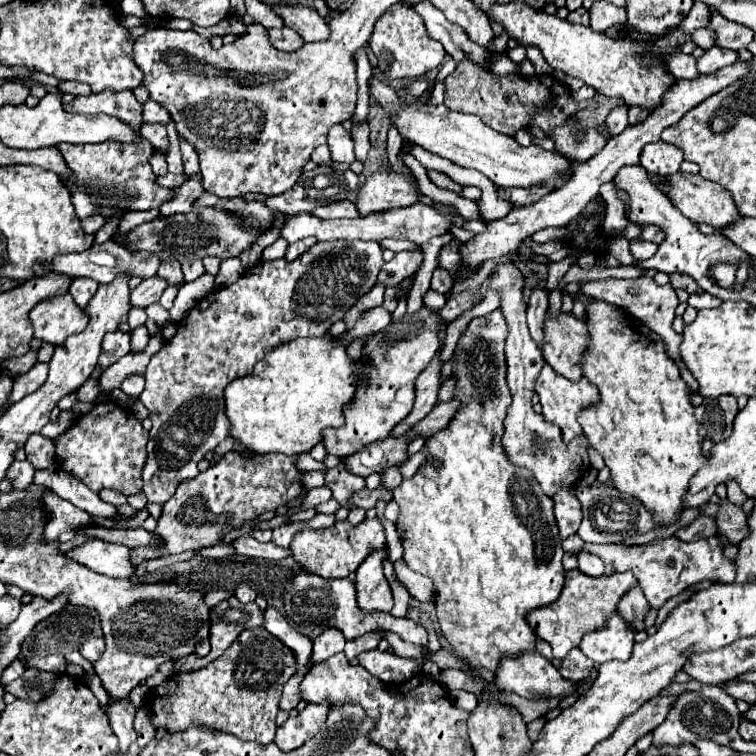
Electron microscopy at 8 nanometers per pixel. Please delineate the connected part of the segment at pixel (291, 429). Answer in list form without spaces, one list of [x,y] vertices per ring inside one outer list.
[[[330,333],[324,335],[324,337],[318,337],[318,339],[292,339],[288,343],[282,343],[274,349],[274,353],[268,353],[262,361],[258,361],[258,365],[254,365],[252,373],[246,375],[246,377],[240,377],[238,381],[232,381],[228,387],[226,387],[226,413],[230,417],[230,423],[232,423],[232,429],[230,429],[230,435],[234,439],[238,439],[246,449],[254,451],[254,453],[284,453],[284,455],[300,455],[300,453],[308,453],[318,441],[322,441],[322,431],[328,429],[328,427],[342,427],[344,425],[344,407],[348,403],[352,403],[354,399],[354,391],[356,391],[356,385],[358,385],[358,377],[354,375],[354,361],[348,357],[346,353],[346,347],[342,345],[342,341],[336,341],[336,337],[332,337]]]

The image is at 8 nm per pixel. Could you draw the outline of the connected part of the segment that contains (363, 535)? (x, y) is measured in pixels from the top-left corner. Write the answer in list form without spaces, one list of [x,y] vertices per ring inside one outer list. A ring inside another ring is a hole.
[[[364,519],[358,525],[350,525],[348,521],[336,521],[330,529],[322,529],[322,531],[306,529],[298,533],[298,537],[294,537],[290,547],[294,549],[292,557],[308,573],[334,579],[334,577],[348,577],[352,571],[358,569],[358,565],[364,561],[364,557],[372,549],[382,547],[384,543],[386,543],[386,533],[384,533],[384,525],[380,523],[380,519]]]

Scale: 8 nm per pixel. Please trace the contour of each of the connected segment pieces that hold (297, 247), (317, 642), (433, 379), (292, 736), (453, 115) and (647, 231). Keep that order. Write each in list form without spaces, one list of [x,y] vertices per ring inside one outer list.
[[[306,237],[306,239],[302,239],[302,241],[292,243],[292,245],[288,247],[288,251],[286,251],[286,259],[288,259],[288,261],[294,261],[296,257],[300,257],[306,249],[310,249],[310,247],[316,245],[316,243],[318,243],[316,237]]]
[[[330,627],[330,629],[322,631],[314,639],[314,663],[324,661],[326,657],[332,657],[334,653],[344,651],[344,643],[346,643],[346,639],[344,639],[344,635],[342,635],[340,629]]]
[[[440,317],[440,331],[438,331],[438,339],[440,339],[440,349],[438,349],[438,353],[436,353],[436,357],[434,357],[434,361],[430,361],[430,365],[418,375],[418,379],[416,379],[416,401],[414,401],[414,409],[410,411],[410,415],[406,417],[406,421],[402,421],[402,425],[398,425],[398,429],[394,429],[394,433],[392,433],[392,437],[402,437],[402,435],[406,435],[416,423],[420,423],[430,411],[432,411],[432,407],[436,405],[436,399],[438,399],[438,391],[440,391],[440,385],[442,385],[442,361],[440,361],[440,351],[442,351],[442,345],[444,345],[444,339],[446,339],[446,327],[448,327],[448,323]]]
[[[308,705],[298,717],[290,717],[284,725],[278,727],[274,743],[282,751],[294,751],[302,747],[310,737],[324,729],[328,717],[326,705]]]
[[[374,77],[370,79],[370,93],[376,97],[376,103],[390,113],[392,123],[398,127],[404,139],[444,159],[450,159],[460,167],[478,169],[496,187],[506,189],[506,187],[534,187],[534,185],[552,183],[554,189],[560,189],[564,183],[568,183],[568,177],[564,175],[572,169],[572,163],[566,157],[562,157],[556,151],[546,151],[538,145],[522,147],[516,143],[514,137],[488,127],[478,115],[458,113],[448,109],[446,105],[436,105],[436,107],[426,103],[402,105],[396,91]]]
[[[639,224],[642,228],[640,239],[653,242],[657,245],[665,239],[665,233],[655,225]]]

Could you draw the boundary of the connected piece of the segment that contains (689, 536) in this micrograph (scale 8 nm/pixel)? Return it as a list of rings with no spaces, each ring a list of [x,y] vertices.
[[[700,515],[696,521],[692,521],[690,525],[678,529],[674,535],[682,541],[694,541],[694,539],[708,539],[712,535],[718,533],[716,527],[716,519],[708,517],[708,515]]]

